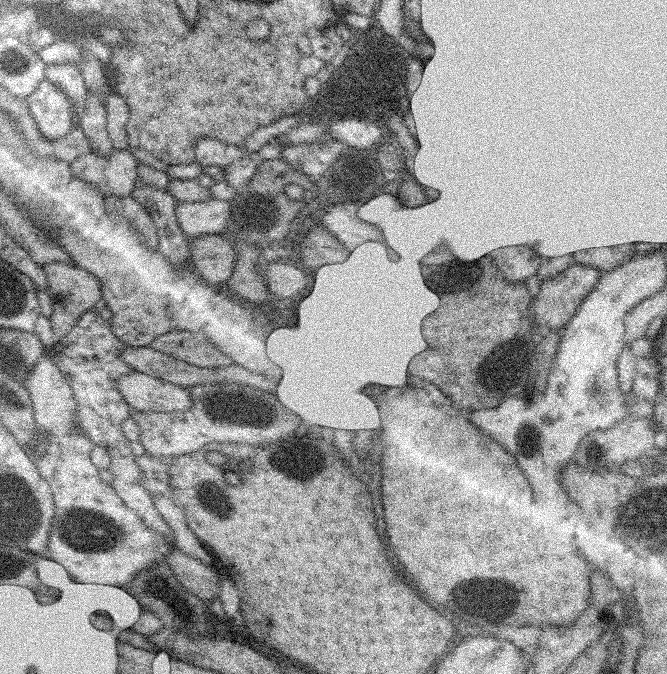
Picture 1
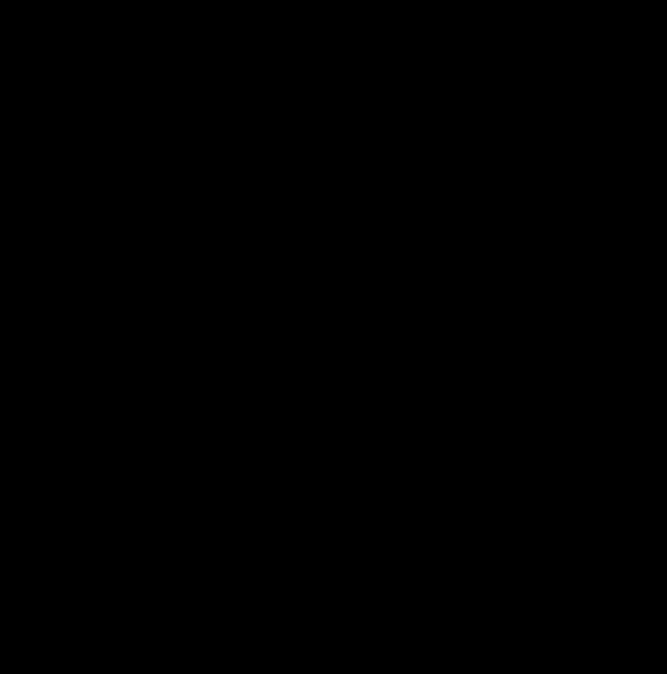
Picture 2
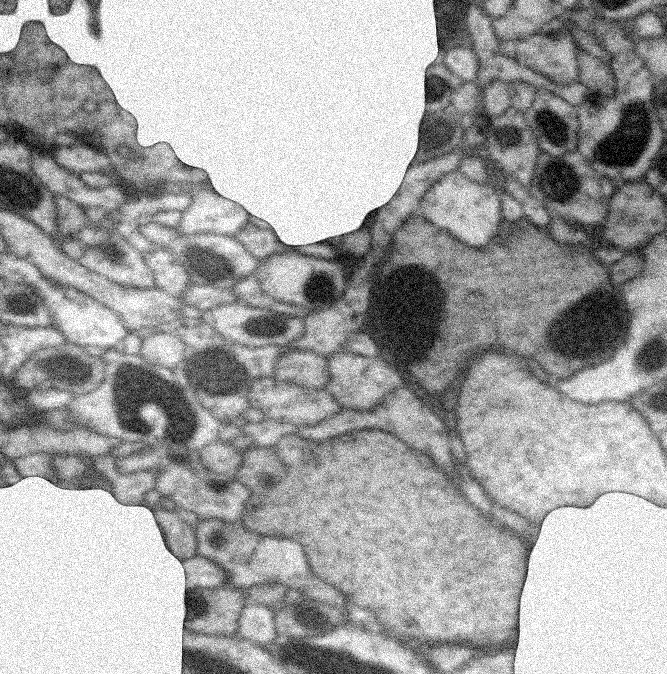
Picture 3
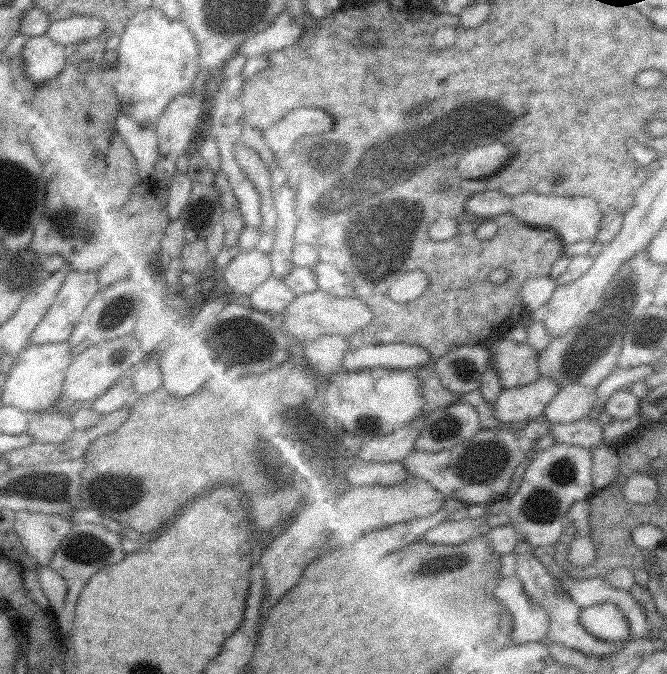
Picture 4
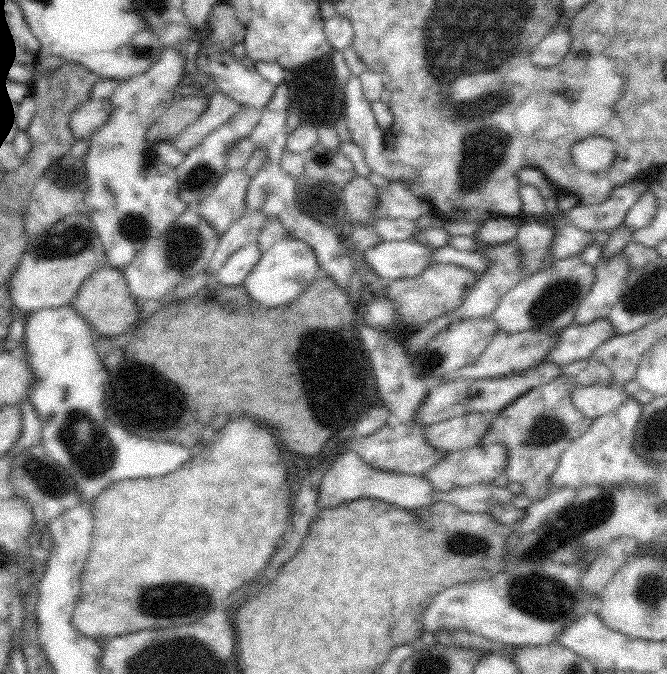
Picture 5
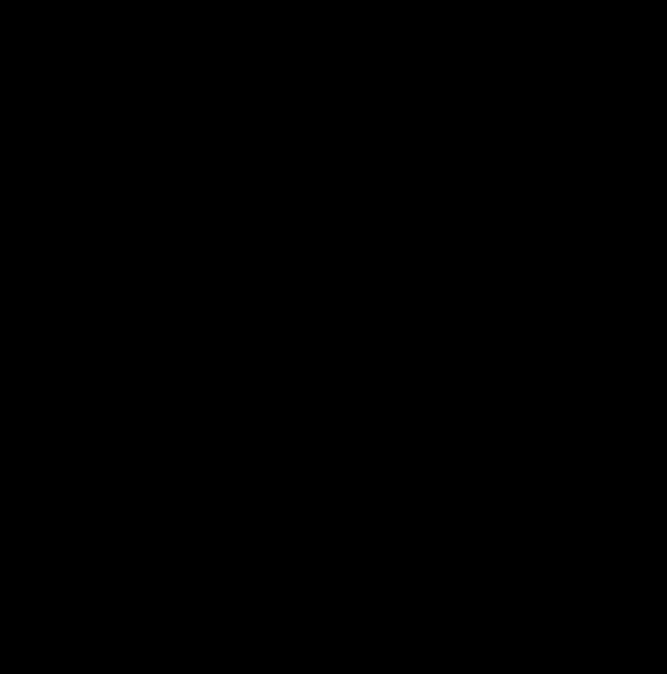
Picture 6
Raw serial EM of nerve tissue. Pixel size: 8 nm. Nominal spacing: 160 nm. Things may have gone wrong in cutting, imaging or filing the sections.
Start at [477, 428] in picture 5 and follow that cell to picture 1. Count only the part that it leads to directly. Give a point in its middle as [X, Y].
[191, 348]

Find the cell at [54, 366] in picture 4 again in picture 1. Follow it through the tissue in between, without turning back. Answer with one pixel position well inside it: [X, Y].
[557, 302]

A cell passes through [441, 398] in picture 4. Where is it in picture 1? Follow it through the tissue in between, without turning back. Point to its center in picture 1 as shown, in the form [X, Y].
[76, 293]

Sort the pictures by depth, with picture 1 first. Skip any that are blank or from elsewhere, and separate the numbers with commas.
1, 5, 3, 4

